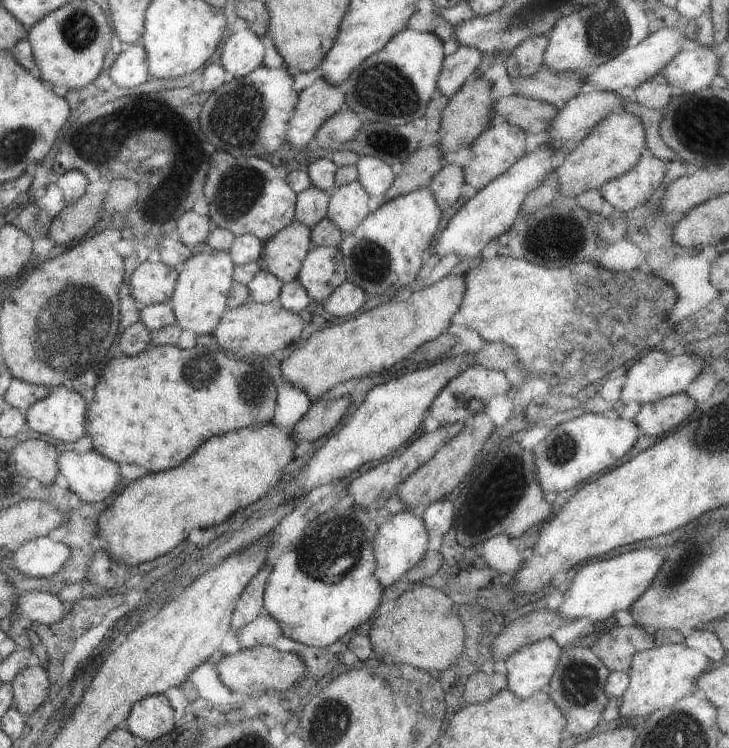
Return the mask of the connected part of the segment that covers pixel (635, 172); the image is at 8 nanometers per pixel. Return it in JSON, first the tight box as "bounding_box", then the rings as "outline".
{"bounding_box":[597,153,663,211],"outline":[[[643,153],[625,174],[612,178],[597,189],[602,200],[618,211],[630,211],[649,204],[649,196],[663,181],[663,160]]]}

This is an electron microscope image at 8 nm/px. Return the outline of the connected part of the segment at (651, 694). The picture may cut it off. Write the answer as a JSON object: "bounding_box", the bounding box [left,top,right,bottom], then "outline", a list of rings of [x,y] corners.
{"bounding_box":[600,642,710,724],"outline":[[[682,642],[679,644],[667,644],[658,647],[653,647],[644,651],[636,652],[632,656],[629,668],[626,670],[628,676],[628,685],[625,688],[625,692],[620,698],[608,699],[605,708],[601,712],[600,722],[605,724],[615,720],[617,716],[621,716],[624,719],[631,720],[635,718],[635,722],[639,718],[643,718],[655,709],[671,706],[676,703],[680,698],[692,694],[696,689],[695,679],[705,671],[707,665],[710,664],[710,660],[701,654],[698,650],[687,648]]]}

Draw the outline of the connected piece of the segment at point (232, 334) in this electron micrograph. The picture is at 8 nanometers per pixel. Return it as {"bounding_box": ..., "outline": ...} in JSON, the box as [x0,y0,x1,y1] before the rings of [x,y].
{"bounding_box":[212,281,304,359],"outline":[[[233,281],[229,287],[226,311],[212,330],[212,335],[225,354],[237,359],[251,359],[252,355],[266,357],[276,353],[281,355],[286,347],[296,345],[303,330],[304,322],[294,312],[281,308],[277,302],[256,303],[249,299],[246,286]]]}

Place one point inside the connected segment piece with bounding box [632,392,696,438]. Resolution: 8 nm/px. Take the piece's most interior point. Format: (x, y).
(656, 418)

